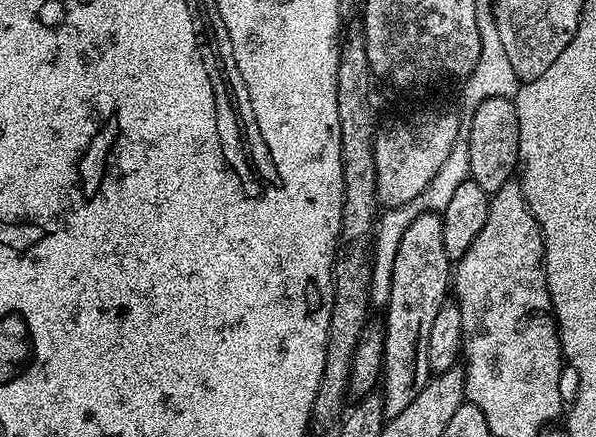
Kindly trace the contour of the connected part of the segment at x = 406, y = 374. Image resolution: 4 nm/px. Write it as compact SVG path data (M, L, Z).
M441 213L421 214L412 220L401 237L396 262L392 271L391 298L384 315L384 356L380 393L382 415L392 419L400 416L416 396L420 388L428 384L432 371L428 364L428 336L432 333L432 320L436 312L448 301L452 290L452 259L444 252L444 228Z

